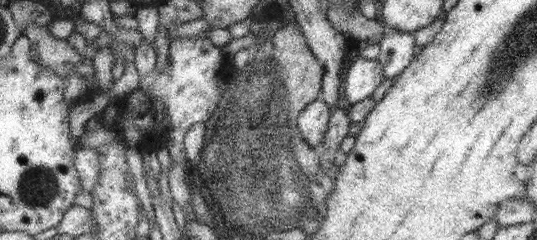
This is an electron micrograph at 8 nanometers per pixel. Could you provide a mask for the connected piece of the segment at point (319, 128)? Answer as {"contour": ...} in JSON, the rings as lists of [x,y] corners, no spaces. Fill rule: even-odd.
{"contour":[[[319,99],[307,103],[298,114],[297,128],[310,147],[318,150],[324,139],[330,116],[329,107]]]}

